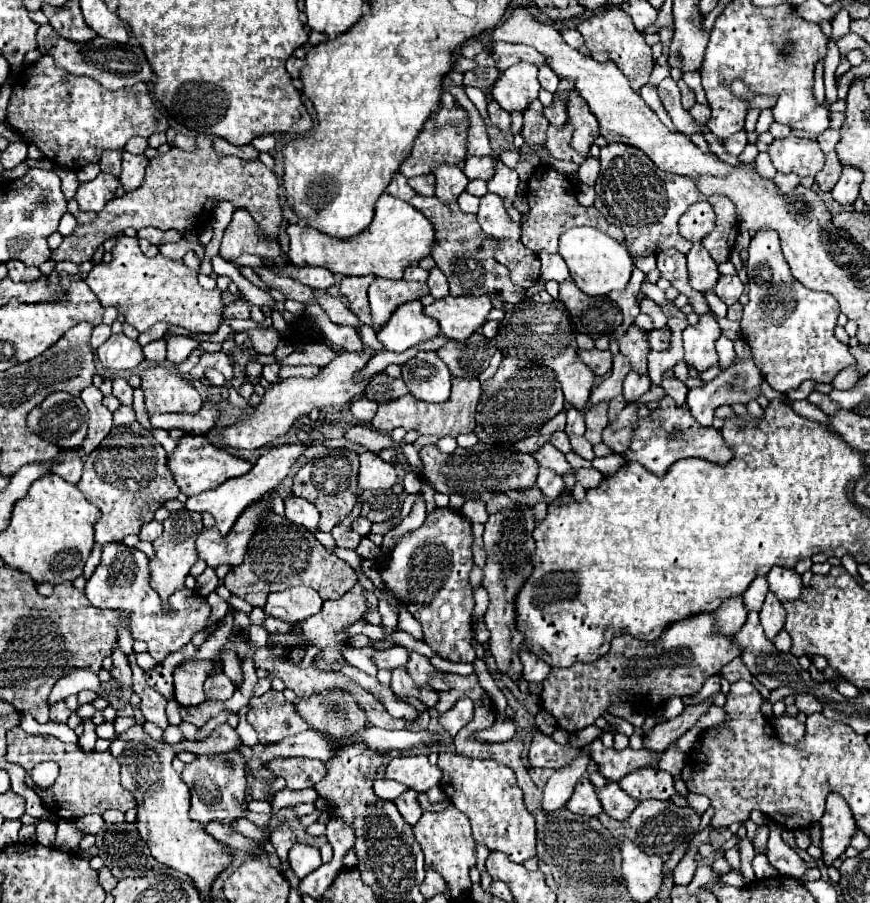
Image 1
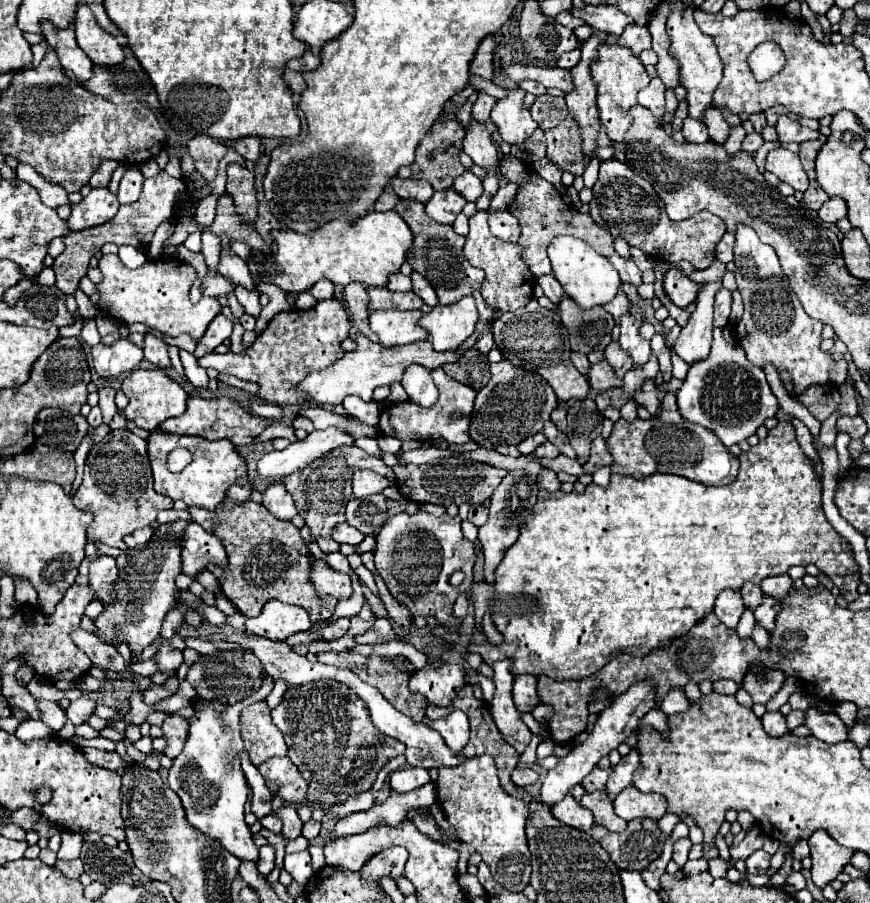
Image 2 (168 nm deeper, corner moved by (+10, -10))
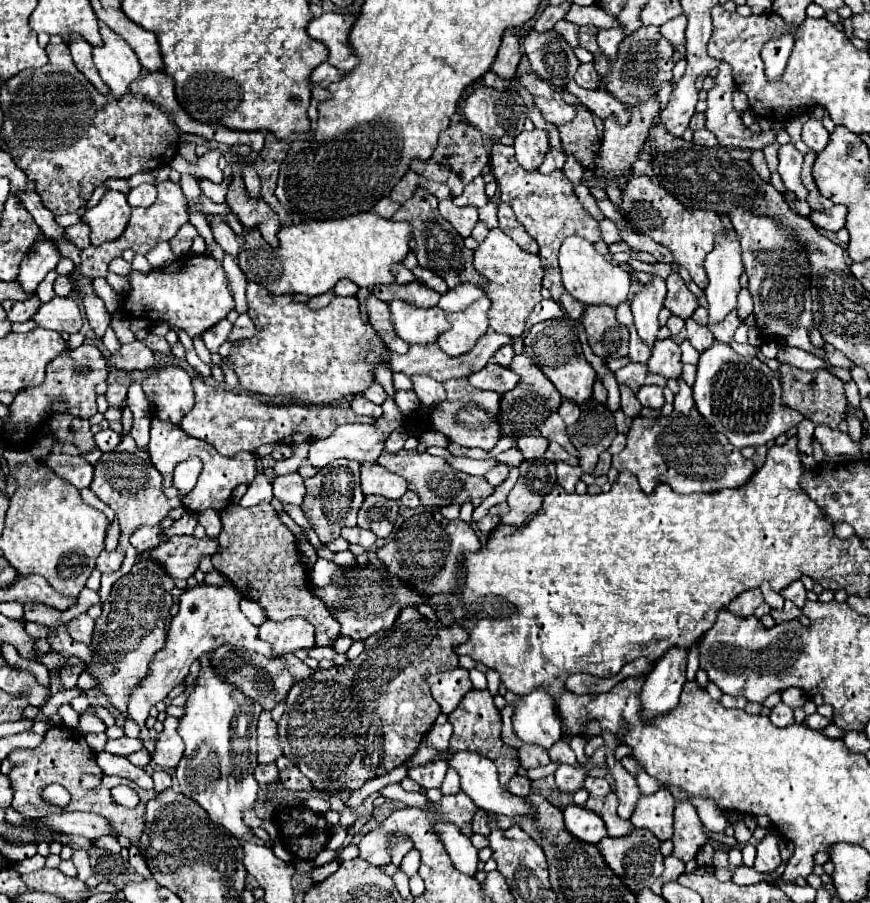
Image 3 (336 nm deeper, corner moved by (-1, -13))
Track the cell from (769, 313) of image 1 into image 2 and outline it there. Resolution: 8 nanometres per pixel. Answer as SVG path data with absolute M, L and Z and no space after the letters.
M747 225L735 229L735 265L737 287L745 305L745 313L735 325L735 339L743 347L747 359L757 367L771 363L775 369L787 369L793 377L795 395L811 385L829 383L829 367L833 359L819 349L823 325L803 311L795 291L791 291L787 279L783 279L775 249L761 243L755 231Z

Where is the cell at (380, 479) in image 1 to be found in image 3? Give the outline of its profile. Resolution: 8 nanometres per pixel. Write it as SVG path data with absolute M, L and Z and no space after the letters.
M362 464L362 492L378 494L392 500L398 500L408 490L408 484L402 476L388 472L380 464Z

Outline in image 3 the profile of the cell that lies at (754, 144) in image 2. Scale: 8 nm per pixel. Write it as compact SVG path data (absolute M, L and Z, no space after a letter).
M720 60L718 74L714 76L714 86L708 90L708 108L706 108L706 128L714 132L720 146L742 146L752 150L762 150L764 146L772 144L774 130L752 134L743 122L732 122L740 120L740 116L734 112L732 96L736 90L732 80L732 68Z

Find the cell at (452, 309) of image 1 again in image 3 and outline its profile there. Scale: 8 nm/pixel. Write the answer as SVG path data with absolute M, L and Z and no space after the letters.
M484 296L480 300L474 300L464 312L448 314L446 320L450 322L450 330L438 336L438 346L450 356L470 352L476 340L488 330L488 310L490 300Z

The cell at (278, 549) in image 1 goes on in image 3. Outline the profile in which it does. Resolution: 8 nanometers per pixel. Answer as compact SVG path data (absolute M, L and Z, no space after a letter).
M260 502L252 508L230 504L220 512L220 520L222 532L218 536L218 542L222 546L222 552L214 554L214 568L224 574L244 598L258 602L270 620L286 620L292 616L308 618L308 622L312 622L316 628L316 644L330 646L332 638L340 634L340 622L326 612L326 606L318 596L314 598L296 538L288 526L282 524L278 512L268 502Z

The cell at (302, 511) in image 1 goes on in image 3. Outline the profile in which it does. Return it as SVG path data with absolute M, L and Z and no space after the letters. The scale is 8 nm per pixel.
M292 472L286 476L276 476L272 486L274 486L274 498L278 498L282 504L300 506L306 496L306 488L304 488L302 476L298 472Z

